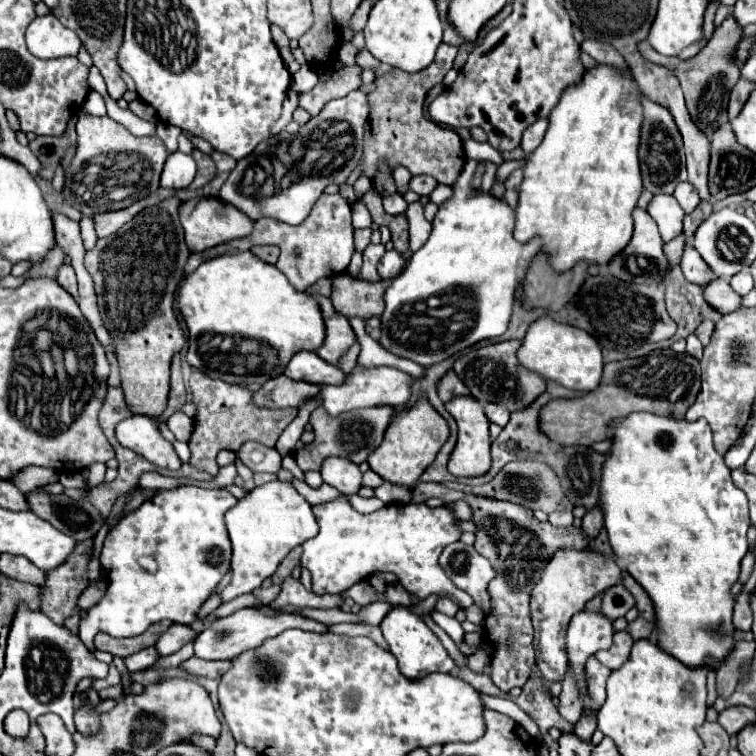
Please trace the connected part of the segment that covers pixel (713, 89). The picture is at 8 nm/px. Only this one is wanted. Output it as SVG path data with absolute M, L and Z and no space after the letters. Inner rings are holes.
M728 16L714 30L714 36L710 38L710 42L690 60L668 58L668 56L658 54L648 42L640 44L640 54L646 60L668 66L668 68L672 68L676 72L676 76L678 76L678 80L682 84L682 92L684 92L684 98L686 98L690 118L706 136L710 136L716 128L720 128L720 126L724 126L728 122L728 114L726 114L728 94L730 94L732 86L736 84L736 80L740 78L740 68L734 64L732 52L734 52L736 44L740 42L740 38L742 38L742 28L738 28L738 24L732 20L732 16Z

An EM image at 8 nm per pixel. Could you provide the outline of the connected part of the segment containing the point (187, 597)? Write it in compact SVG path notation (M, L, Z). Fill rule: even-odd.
M180 486L172 490L160 490L152 500L144 502L136 512L128 514L114 530L108 532L100 562L108 578L106 596L86 610L80 622L80 640L88 650L94 650L94 638L98 632L114 638L132 638L142 634L150 624L170 620L176 624L192 624L200 606L216 592L220 580L230 570L232 546L224 528L224 514L238 500L228 490L204 490L198 486Z

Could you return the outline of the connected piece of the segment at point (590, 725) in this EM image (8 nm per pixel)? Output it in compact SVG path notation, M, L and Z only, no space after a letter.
M580 718L578 724L574 726L574 734L576 734L580 740L586 740L586 742L592 740L594 730L596 730L596 718L592 718L592 720L582 720L582 718Z

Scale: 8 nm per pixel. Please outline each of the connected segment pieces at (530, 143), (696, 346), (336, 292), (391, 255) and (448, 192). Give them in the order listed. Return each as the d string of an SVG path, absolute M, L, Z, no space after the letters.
M540 118L540 120L534 122L532 126L528 126L526 132L524 132L524 136L522 136L522 144L520 144L522 150L524 150L526 154L532 154L532 152L540 146L540 142L544 140L546 130L548 130L548 120L546 120L546 118Z
M690 334L690 336L686 338L686 342L688 342L688 346L686 346L686 352L688 352L688 354L692 354L694 358L698 358L698 360L700 360L704 346L702 346L702 344L700 344L700 340L696 338L696 334Z
M346 274L334 276L332 278L334 288L332 288L332 304L336 312L342 316L358 316L358 318L372 318L380 316L384 310L384 292L388 288L388 280L382 282L364 282L364 280L354 280Z
M398 250L386 252L386 254L382 256L380 264L378 264L380 276L382 276L382 278L396 278L396 276L404 270L404 266L406 266L404 262L408 262L406 258L408 258L408 256L402 256L402 252L398 252Z
M438 184L438 186L433 190L432 194L430 194L430 201L440 205L447 199L449 199L453 194L453 190L450 186L446 186L443 184Z

